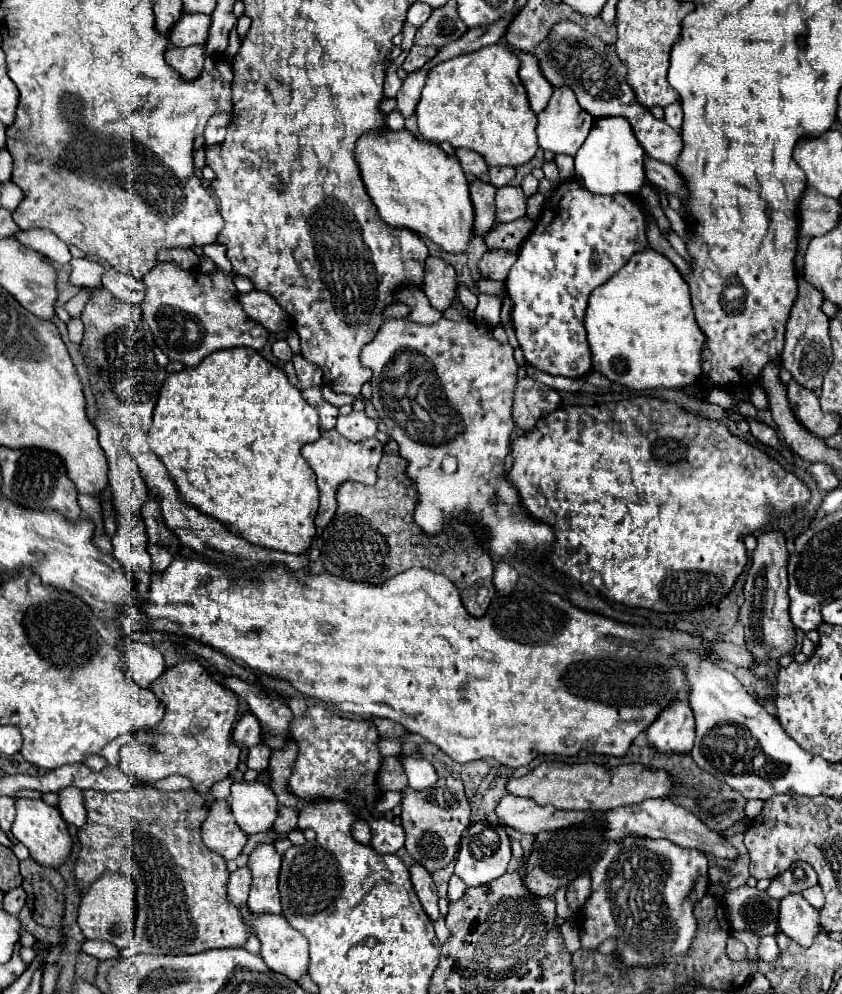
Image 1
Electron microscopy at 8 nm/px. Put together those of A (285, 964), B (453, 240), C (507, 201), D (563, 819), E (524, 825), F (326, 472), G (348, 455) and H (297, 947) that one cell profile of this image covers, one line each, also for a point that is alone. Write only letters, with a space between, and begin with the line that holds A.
A H
B
C
D E
F G

